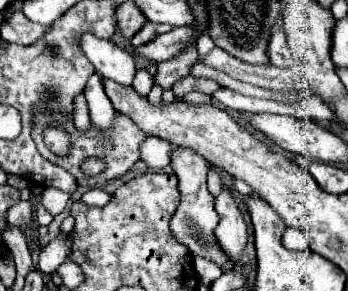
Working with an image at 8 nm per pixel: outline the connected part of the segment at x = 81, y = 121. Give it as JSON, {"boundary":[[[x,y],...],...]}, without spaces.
{"boundary":[[[83,93],[76,97],[74,104],[74,123],[77,129],[84,133],[90,128],[91,122],[89,118],[88,106]]]}

